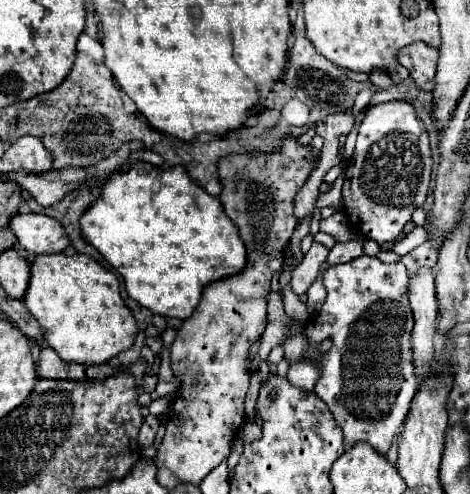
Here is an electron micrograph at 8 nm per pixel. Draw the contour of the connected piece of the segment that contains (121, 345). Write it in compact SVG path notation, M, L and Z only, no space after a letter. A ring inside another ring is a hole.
M87 254L35 256L23 302L41 324L45 344L67 362L105 364L131 348L139 332L131 310L119 294L117 276Z

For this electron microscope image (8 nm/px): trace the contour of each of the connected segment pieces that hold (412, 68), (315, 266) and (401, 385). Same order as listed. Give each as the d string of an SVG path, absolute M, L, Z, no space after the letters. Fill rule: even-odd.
M415 42L409 44L407 48L399 50L399 64L405 66L411 74L411 78L415 80L415 84L423 90L431 90L431 86L435 84L435 72L437 72L437 56L439 50L423 44L423 42Z
M313 242L311 250L303 256L303 262L291 274L291 290L295 292L295 296L305 294L307 288L315 282L321 264L327 260L327 254L327 248L321 248L319 242Z
M359 256L351 262L331 266L323 272L323 284L327 290L321 312L303 328L309 346L303 350L303 360L313 360L321 374L315 382L313 392L327 404L335 422L345 436L345 446L351 448L357 442L369 442L381 456L389 450L393 438L401 432L409 404L415 396L415 370L411 364L411 332L413 312L407 302L407 268L401 262L385 264L371 256ZM331 338L333 346L329 352L319 352L319 344Z

